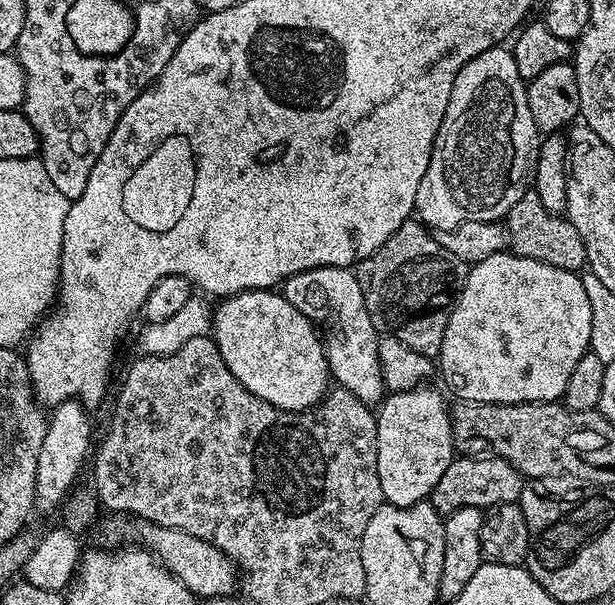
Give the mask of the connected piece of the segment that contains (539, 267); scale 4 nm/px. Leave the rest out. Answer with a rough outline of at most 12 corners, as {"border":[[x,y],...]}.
{"border":[[470,266],[437,358],[464,401],[558,402],[589,352],[578,272]]}

